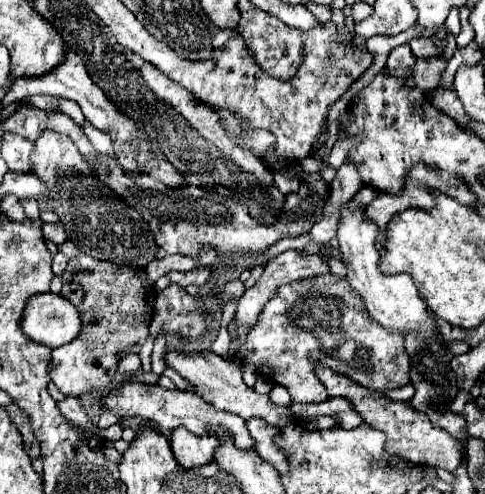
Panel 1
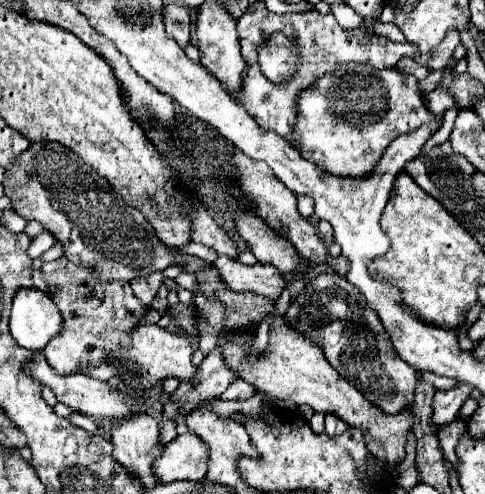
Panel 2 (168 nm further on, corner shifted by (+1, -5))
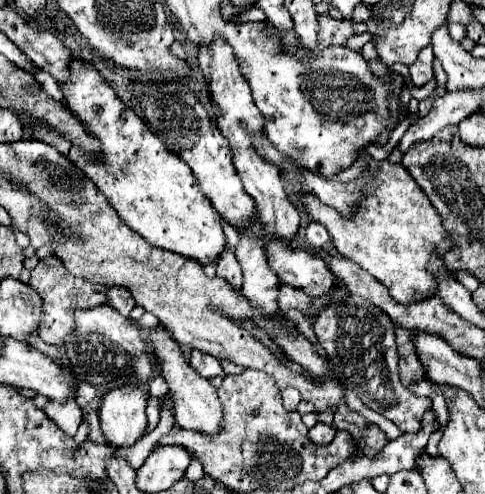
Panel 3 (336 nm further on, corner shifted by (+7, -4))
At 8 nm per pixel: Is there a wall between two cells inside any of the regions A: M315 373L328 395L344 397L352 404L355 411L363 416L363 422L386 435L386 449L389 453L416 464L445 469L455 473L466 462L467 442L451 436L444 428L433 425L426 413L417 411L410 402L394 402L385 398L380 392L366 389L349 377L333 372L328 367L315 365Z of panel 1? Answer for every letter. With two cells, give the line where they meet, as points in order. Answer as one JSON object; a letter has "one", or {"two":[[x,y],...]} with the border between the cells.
{"A":"one"}

